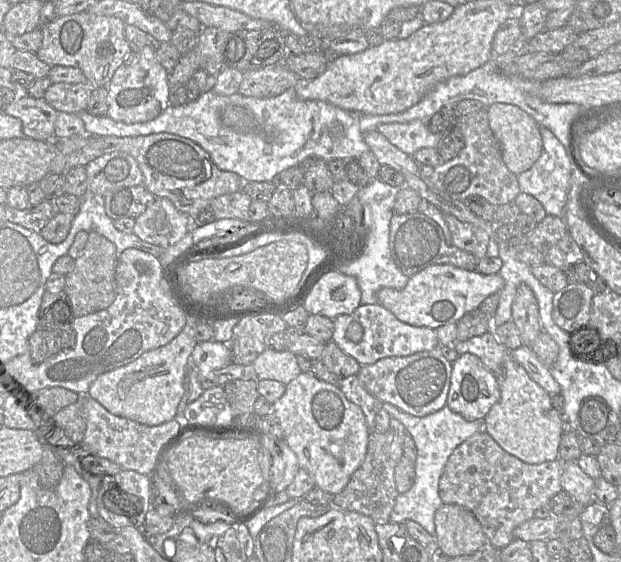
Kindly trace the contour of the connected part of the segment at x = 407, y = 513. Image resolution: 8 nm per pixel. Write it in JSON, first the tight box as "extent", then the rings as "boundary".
{"extent":[382,403,486,536],"boundary":[[[382,403],[382,409],[392,418],[399,420],[414,439],[417,447],[415,462],[415,481],[411,489],[396,498],[390,515],[393,523],[404,523],[408,520],[419,523],[428,533],[435,536],[435,513],[443,504],[439,496],[439,481],[449,456],[454,449],[477,432],[486,432],[484,419],[467,420],[453,412],[448,405],[423,417],[403,412],[390,403]]]}

